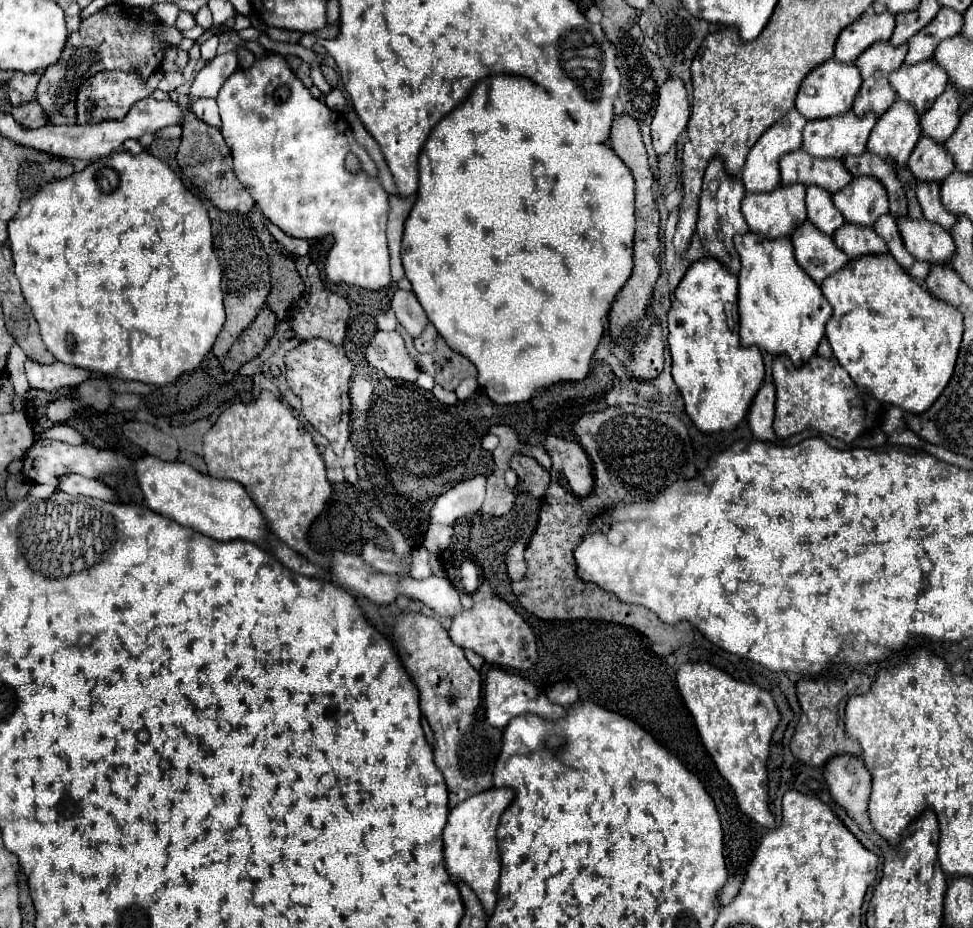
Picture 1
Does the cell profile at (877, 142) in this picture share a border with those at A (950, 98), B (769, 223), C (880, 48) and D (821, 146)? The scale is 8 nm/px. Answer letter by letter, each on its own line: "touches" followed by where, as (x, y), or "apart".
A: touches (920, 125)
B: apart
C: touches (888, 107)
D: touches (870, 132)

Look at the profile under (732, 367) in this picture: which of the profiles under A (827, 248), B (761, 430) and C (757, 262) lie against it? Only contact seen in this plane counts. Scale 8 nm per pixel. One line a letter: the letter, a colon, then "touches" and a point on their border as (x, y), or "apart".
A: apart
B: touches (752, 399)
C: touches (739, 320)

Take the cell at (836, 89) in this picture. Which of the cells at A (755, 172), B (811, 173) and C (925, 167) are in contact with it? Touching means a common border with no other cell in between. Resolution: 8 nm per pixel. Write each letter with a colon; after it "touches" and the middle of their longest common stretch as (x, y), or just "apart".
A: touches (800, 113)
B: apart
C: apart

